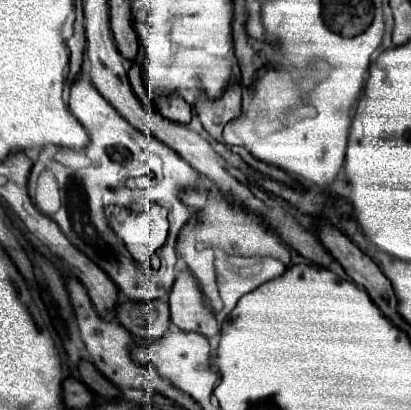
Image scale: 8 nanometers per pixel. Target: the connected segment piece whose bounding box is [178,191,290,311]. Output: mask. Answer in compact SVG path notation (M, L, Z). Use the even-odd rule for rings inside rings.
M188 191L182 195L184 203L188 203L196 215L194 221L190 221L178 241L178 253L186 261L186 267L194 273L194 277L200 281L200 289L204 291L206 303L214 309L222 309L222 301L218 297L218 285L216 285L216 249L222 249L224 253L236 253L236 255L248 255L248 257L276 257L284 263L290 261L288 249L282 245L282 241L270 233L260 219L254 215L236 209L226 197L220 197L218 193L198 193L198 191ZM202 243L208 243L208 247L202 249Z

